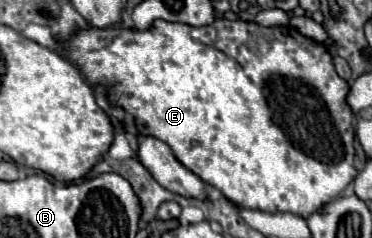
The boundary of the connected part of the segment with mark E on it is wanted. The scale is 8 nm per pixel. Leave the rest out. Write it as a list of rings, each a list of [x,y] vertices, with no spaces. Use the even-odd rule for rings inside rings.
[[[225,17],[215,19],[211,25],[205,27],[191,27],[183,23],[167,23],[167,21],[155,21],[155,25],[149,31],[129,31],[123,27],[107,27],[107,29],[87,29],[79,31],[67,49],[69,59],[73,59],[79,69],[85,73],[85,77],[95,85],[101,83],[107,87],[107,97],[111,105],[123,107],[149,135],[169,143],[177,159],[189,167],[197,177],[201,177],[205,183],[217,187],[231,203],[247,209],[259,209],[265,213],[293,213],[303,219],[325,207],[329,201],[333,201],[337,195],[345,191],[345,187],[355,179],[355,129],[353,129],[353,111],[345,103],[345,95],[349,93],[349,83],[343,81],[337,71],[333,75],[333,61],[323,43],[317,43],[305,35],[301,35],[297,29],[291,27],[263,27],[257,23],[245,23],[245,21],[229,21]]]

